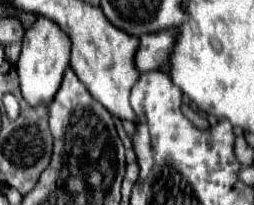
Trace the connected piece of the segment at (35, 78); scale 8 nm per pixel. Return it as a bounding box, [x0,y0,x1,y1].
[16,16,70,106]

